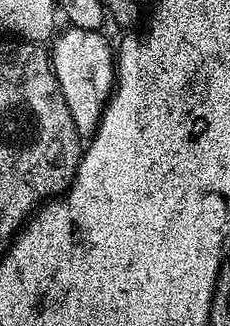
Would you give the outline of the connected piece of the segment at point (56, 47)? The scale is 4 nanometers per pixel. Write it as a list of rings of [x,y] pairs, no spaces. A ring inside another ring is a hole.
[[[69,25],[61,29],[50,44],[51,62],[53,72],[57,78],[58,90],[64,96],[64,102],[68,106],[69,115],[79,137],[89,138],[94,134],[98,122],[102,118],[102,109],[109,101],[113,93],[116,81],[116,56],[113,45],[105,38],[105,33],[96,30],[78,28],[78,34],[74,34],[74,26]],[[66,38],[74,38],[74,46],[66,46]],[[78,50],[78,54],[74,54]],[[78,58],[78,66],[70,66],[70,62]]]

